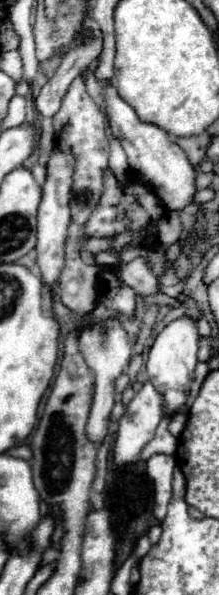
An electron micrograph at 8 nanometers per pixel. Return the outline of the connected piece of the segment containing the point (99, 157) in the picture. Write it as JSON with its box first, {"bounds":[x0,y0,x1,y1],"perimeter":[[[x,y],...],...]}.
{"bounds":[53,81,109,225],"perimeter":[[[73,81],[67,89],[67,95],[61,101],[61,109],[53,115],[55,129],[55,147],[69,151],[75,157],[73,173],[73,197],[69,201],[71,221],[77,225],[87,223],[93,209],[99,205],[103,193],[103,173],[109,161],[109,139],[105,135],[103,115],[85,91],[85,81]]]}

